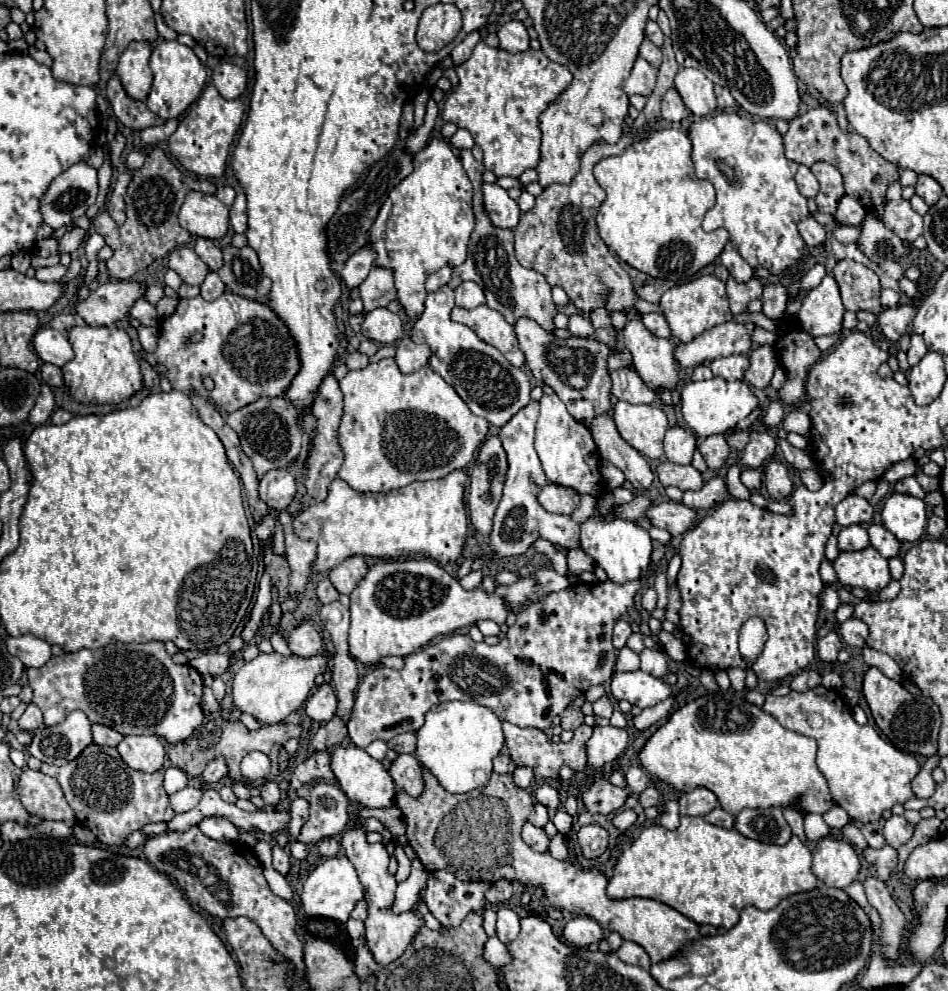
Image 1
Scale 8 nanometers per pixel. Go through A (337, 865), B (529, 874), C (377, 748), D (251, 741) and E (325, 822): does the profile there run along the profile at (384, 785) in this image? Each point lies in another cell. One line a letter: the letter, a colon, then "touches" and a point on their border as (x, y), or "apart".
A: apart
B: touches (395, 797)
C: touches (371, 755)
D: apart
E: touches (344, 793)

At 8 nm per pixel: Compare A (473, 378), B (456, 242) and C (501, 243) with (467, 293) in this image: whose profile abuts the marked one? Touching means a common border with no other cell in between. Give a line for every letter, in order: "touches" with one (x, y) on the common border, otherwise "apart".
A: touches (454, 297)
B: apart
C: touches (474, 283)

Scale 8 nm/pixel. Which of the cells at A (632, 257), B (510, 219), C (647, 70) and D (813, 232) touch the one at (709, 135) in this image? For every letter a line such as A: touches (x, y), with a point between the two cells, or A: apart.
A: touches (714, 191)
B: apart
C: apart
D: touches (799, 233)

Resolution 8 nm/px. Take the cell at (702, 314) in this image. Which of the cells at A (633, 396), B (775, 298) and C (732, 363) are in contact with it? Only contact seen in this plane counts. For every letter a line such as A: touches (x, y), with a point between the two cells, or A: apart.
A: apart
B: apart
C: apart

